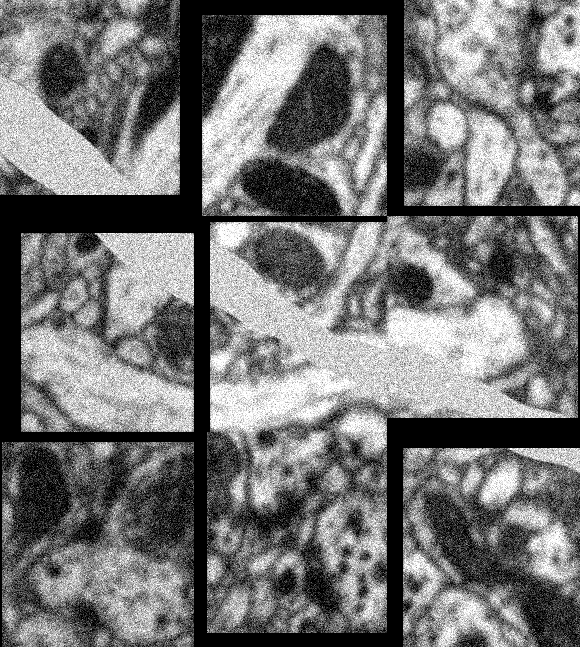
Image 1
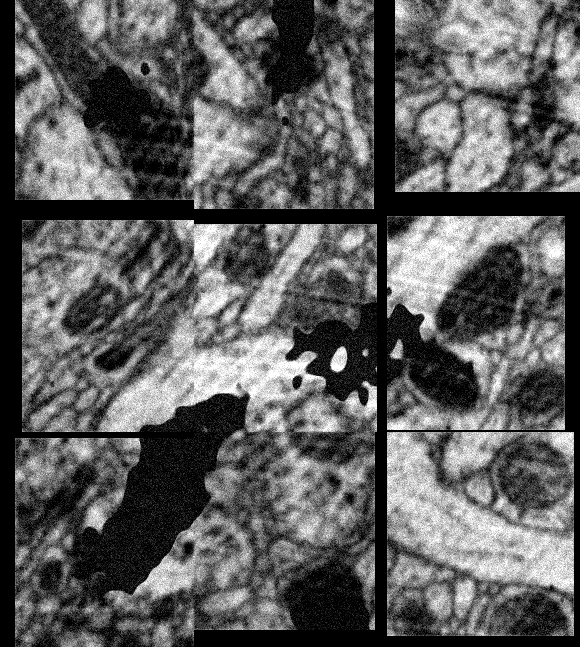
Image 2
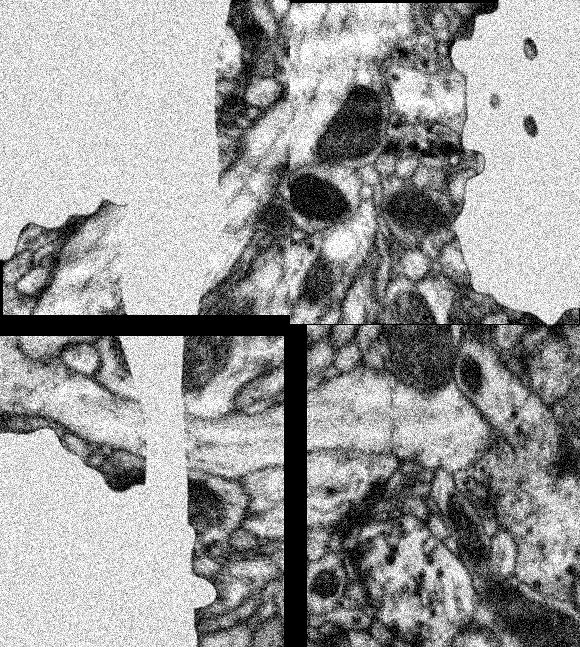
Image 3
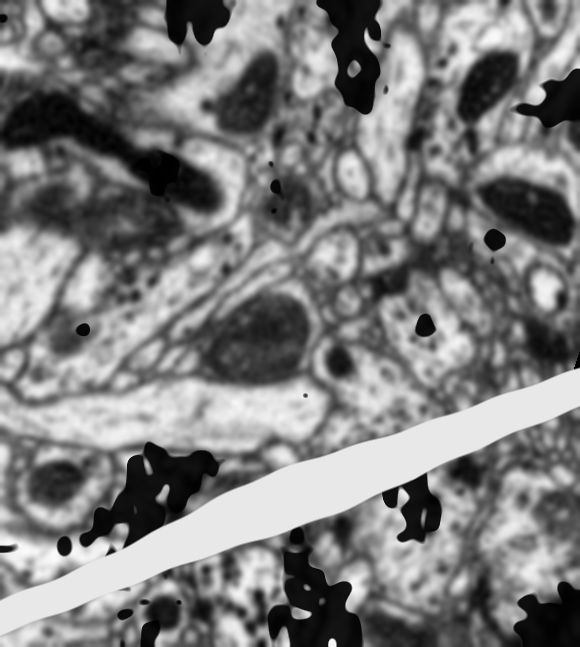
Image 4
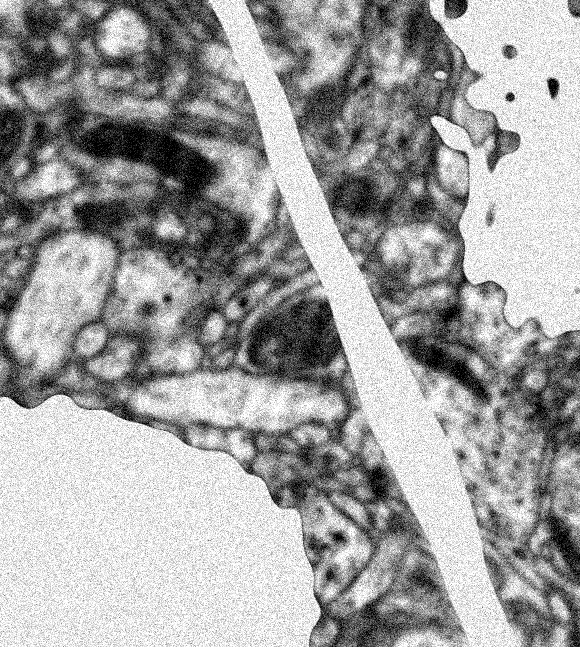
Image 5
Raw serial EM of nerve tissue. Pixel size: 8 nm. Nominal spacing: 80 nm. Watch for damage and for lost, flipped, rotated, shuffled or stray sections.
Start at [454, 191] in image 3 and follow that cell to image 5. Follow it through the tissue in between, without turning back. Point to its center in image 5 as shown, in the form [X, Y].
[457, 172]

